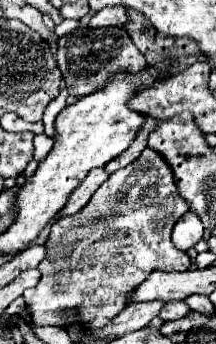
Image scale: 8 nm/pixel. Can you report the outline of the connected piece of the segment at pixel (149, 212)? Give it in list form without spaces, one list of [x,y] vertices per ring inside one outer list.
[[[146,147],[140,157],[128,167],[114,171],[92,195],[88,205],[80,209],[76,215],[64,217],[52,225],[48,237],[48,255],[44,263],[40,263],[42,279],[36,287],[24,291],[24,301],[28,305],[30,319],[36,325],[60,325],[64,327],[64,319],[60,313],[66,307],[80,307],[84,319],[80,325],[86,327],[102,327],[104,321],[118,315],[122,307],[122,295],[132,287],[138,287],[152,271],[186,271],[190,267],[190,259],[184,251],[176,249],[170,241],[170,233],[174,223],[188,211],[186,199],[178,193],[174,173],[168,167],[168,161],[154,149]]]

